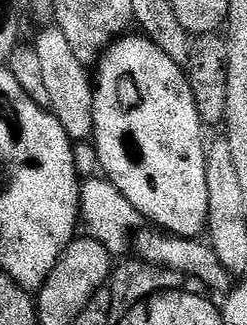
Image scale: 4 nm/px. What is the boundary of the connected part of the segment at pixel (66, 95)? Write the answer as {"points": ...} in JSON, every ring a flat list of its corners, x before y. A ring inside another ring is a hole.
{"points":[[54,24,44,29,32,45,38,54,45,87,50,97,49,111,58,118,67,136,74,142,91,139,94,130,93,94,95,87,89,69,78,61,70,47,70,42,66,40,60,28]]}

